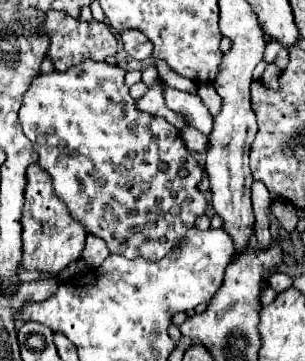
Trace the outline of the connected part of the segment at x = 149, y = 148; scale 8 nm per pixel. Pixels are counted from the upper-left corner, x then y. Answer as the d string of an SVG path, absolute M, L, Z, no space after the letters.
M84 60L82 64L74 66L74 68L68 68L66 72L50 72L50 74L40 74L38 78L32 80L28 92L24 94L24 104L20 108L20 124L24 128L24 134L32 140L34 144L34 150L40 154L40 166L44 170L50 172L52 180L54 180L54 190L56 190L56 196L66 202L70 214L80 220L90 234L102 238L110 252L112 254L120 254L124 258L136 258L136 256L142 256L142 258L148 258L148 260L162 260L166 254L170 254L174 250L174 246L178 244L180 238L186 236L186 232L194 226L194 220L206 212L206 198L202 196L202 192L196 188L198 182L202 180L202 168L198 166L198 162L192 158L192 154L186 150L182 138L180 138L180 132L168 124L164 118L158 118L158 116L150 116L142 110L138 110L134 106L134 100L132 96L128 94L128 88L124 84L124 74L126 70L118 68L118 66L110 66L106 62L94 62L94 60Z

